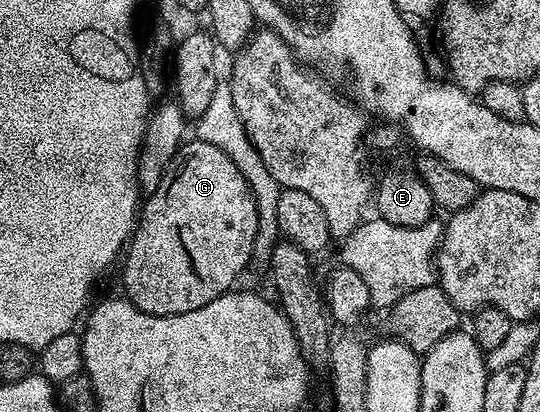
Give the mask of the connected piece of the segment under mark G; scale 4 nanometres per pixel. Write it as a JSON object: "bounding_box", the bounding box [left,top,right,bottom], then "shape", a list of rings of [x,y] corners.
{"bounding_box":[121,139,257,317],"shape":[[[196,139],[186,140],[175,155],[175,159],[167,167],[167,171],[163,175],[159,187],[155,187],[155,191],[148,194],[140,206],[133,236],[129,238],[127,248],[123,253],[125,270],[121,273],[121,281],[125,284],[125,290],[123,290],[124,296],[139,311],[143,311],[147,315],[159,315],[160,317],[183,315],[187,311],[195,311],[199,307],[207,307],[207,303],[211,303],[216,297],[221,297],[224,293],[230,292],[236,286],[233,284],[236,283],[237,276],[244,271],[248,264],[250,265],[253,258],[253,244],[255,243],[256,230],[257,208],[255,207],[255,199],[251,195],[247,179],[243,179],[239,167],[235,167],[235,163],[231,163],[231,159],[227,159],[227,155],[223,155],[223,151],[219,151],[219,147],[215,147],[206,141],[198,141]]]}

